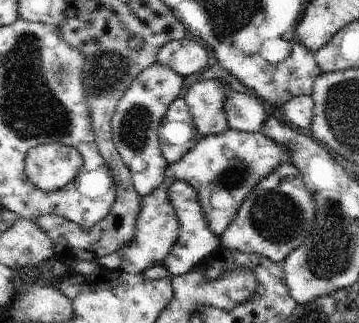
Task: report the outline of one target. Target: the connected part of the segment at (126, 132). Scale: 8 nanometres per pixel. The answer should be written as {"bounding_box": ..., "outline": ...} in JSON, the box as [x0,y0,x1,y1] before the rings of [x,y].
{"bounding_box":[111,61,183,197],"outline":[[[155,61],[131,82],[131,88],[121,96],[112,116],[111,134],[115,148],[129,168],[134,189],[141,197],[149,196],[165,178],[169,164],[161,154],[158,128],[183,88],[183,77]]]}

